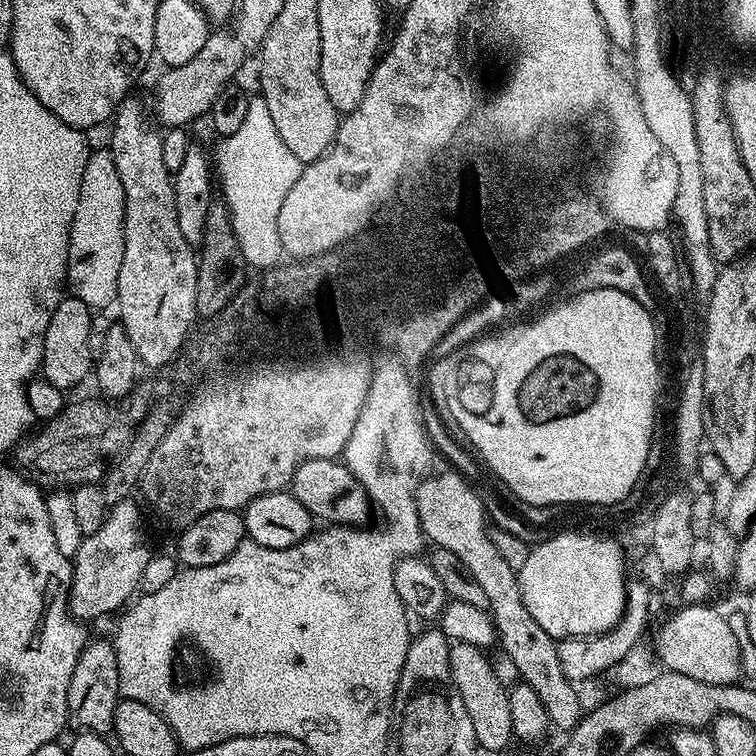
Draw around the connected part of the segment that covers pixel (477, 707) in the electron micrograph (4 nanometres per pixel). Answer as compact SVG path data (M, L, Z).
M454 642L450 646L450 672L451 680L473 723L477 747L481 751L498 752L513 741L513 718L507 685L500 680L487 656L481 648Z

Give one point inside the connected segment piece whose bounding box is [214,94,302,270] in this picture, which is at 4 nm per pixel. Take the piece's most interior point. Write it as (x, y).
(254, 169)

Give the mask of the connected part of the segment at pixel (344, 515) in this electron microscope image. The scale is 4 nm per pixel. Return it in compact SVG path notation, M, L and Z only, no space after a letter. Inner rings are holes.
M314 458L294 470L290 491L302 506L317 521L325 520L328 526L364 526L369 523L368 515L374 512L374 505L368 498L368 491L360 485L358 478L339 459Z

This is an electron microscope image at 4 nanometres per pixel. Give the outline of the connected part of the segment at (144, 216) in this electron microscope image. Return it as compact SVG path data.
M124 99L116 107L116 115L110 121L110 151L124 195L124 249L122 270L118 270L116 304L120 308L119 323L126 330L141 365L148 370L164 370L180 355L180 348L189 339L190 329L198 316L195 306L198 256L193 245L182 238L182 230L178 230L178 210L174 210L173 173L168 172L162 162L161 133L152 129L149 109L147 112L142 101L132 99Z

